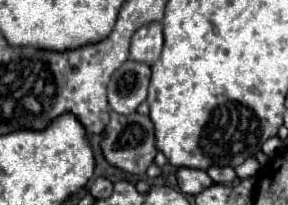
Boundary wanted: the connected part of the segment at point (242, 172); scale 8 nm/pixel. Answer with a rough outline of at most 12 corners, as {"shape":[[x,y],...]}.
{"shape":[[246,159],[238,165],[238,179],[258,175],[260,165],[256,159]]}

